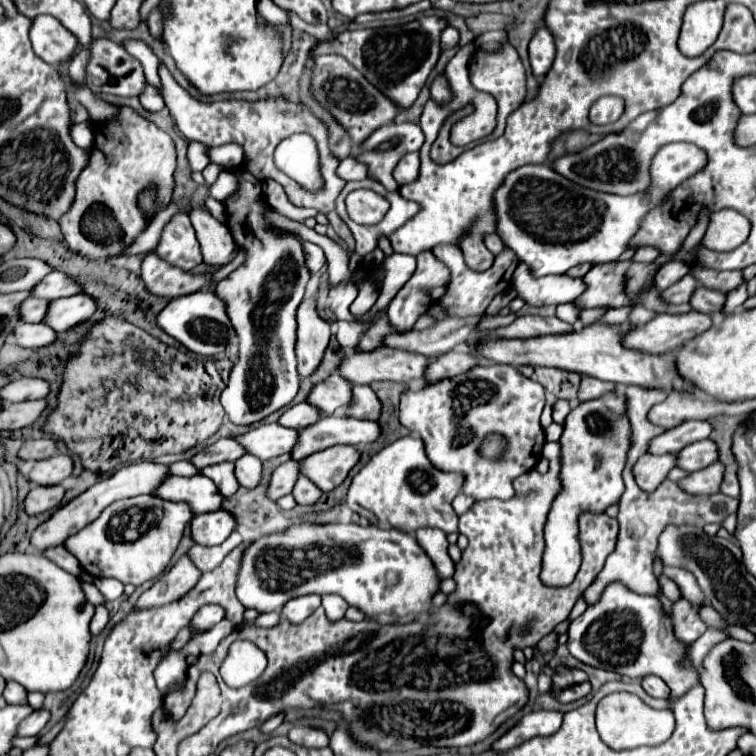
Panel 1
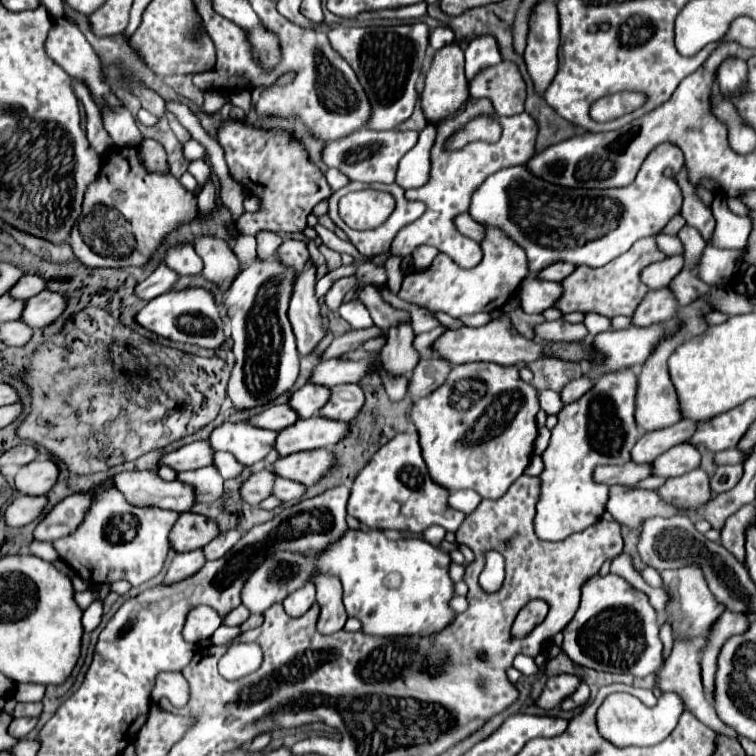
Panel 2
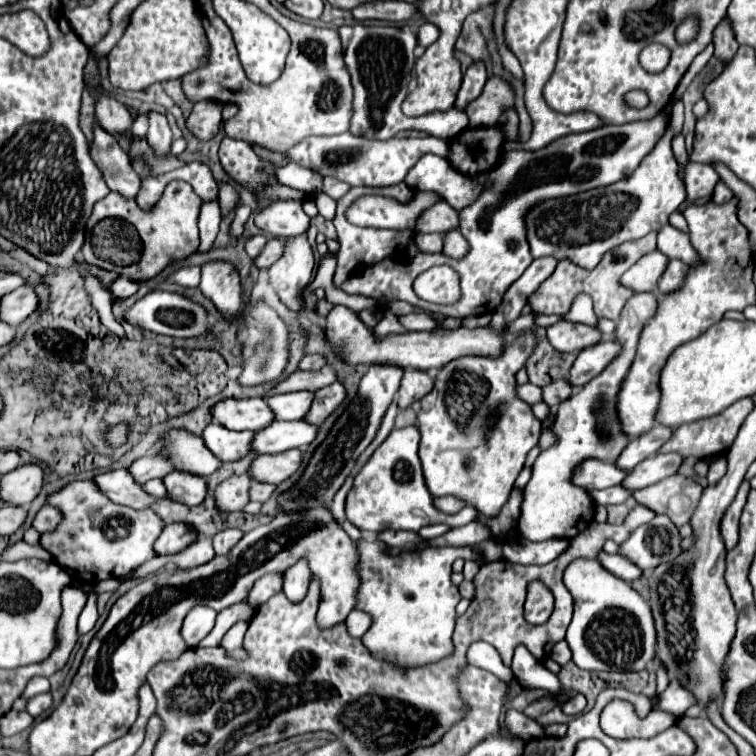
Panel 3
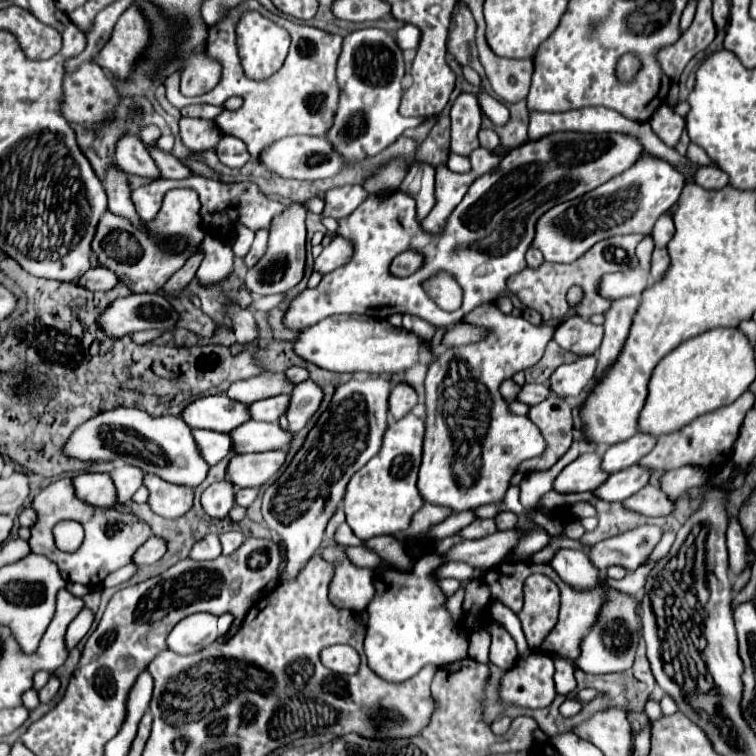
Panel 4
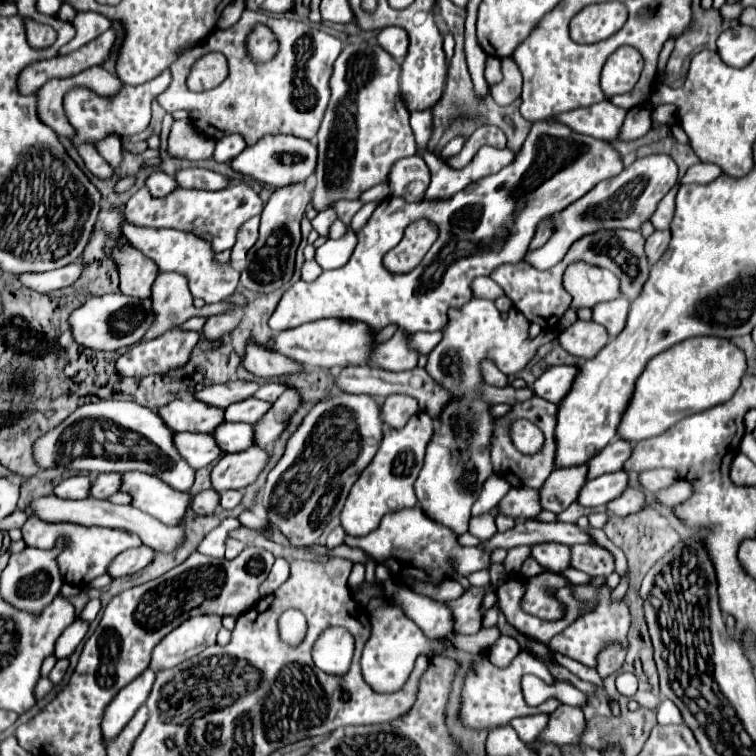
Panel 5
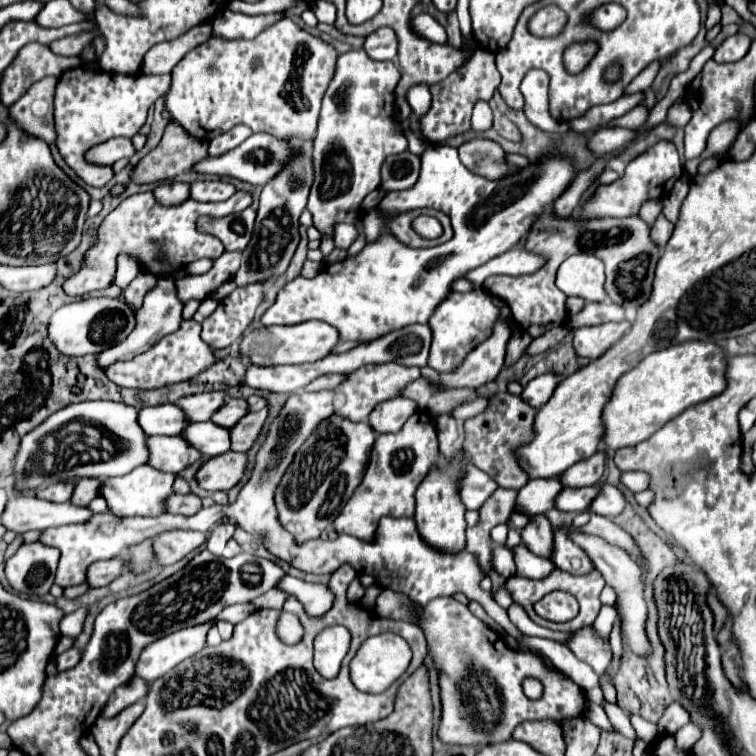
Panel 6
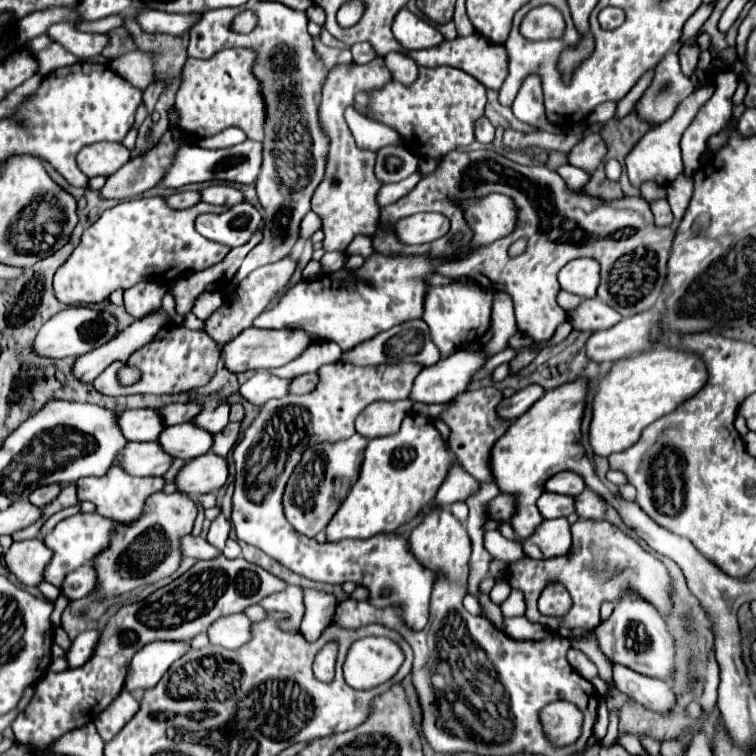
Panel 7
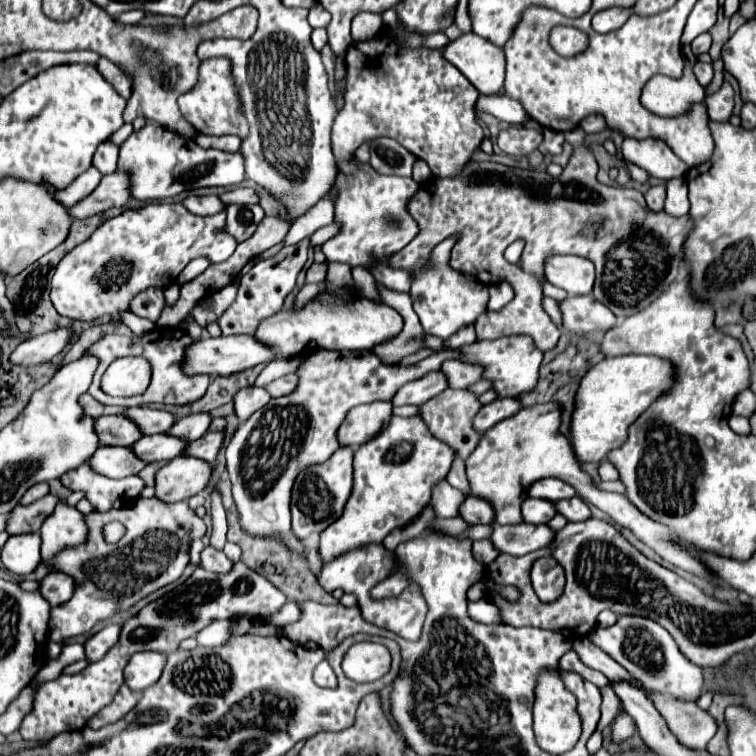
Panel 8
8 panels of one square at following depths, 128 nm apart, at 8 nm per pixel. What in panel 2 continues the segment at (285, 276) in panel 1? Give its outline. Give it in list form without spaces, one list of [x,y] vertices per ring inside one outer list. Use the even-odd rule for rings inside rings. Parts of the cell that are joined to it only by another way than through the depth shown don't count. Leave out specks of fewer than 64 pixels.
[[[278,256],[272,260],[256,258],[230,284],[224,308],[232,326],[232,352],[236,364],[230,372],[226,394],[236,410],[252,410],[266,406],[274,398],[286,394],[298,378],[298,350],[292,324],[288,320],[288,304],[294,292],[298,272],[286,266]]]

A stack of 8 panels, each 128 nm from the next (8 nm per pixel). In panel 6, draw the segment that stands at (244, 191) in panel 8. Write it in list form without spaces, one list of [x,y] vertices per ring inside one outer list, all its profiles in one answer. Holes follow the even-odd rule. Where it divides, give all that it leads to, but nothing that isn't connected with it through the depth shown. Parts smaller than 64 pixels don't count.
[[[196,180],[190,184],[190,198],[198,202],[220,202],[236,192],[234,184],[224,180]]]

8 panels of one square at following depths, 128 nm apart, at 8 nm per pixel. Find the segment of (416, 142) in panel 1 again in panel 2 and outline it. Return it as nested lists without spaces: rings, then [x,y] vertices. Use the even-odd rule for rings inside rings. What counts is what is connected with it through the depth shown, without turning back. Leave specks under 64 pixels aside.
[[[362,128],[346,138],[328,142],[324,150],[324,164],[328,168],[338,168],[342,170],[350,180],[360,180],[360,182],[384,182],[392,184],[398,168],[398,160],[414,148],[418,142],[418,132],[416,130],[370,130]],[[370,176],[370,178],[368,178]]]

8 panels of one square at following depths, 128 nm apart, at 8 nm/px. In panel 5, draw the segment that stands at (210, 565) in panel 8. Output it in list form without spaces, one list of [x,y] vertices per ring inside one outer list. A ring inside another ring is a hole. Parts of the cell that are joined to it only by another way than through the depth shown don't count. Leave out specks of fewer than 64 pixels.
[[[44,496],[38,498],[30,504],[30,508],[34,508],[34,512],[40,518],[50,520],[66,520],[66,522],[78,522],[84,526],[110,526],[110,528],[124,528],[128,532],[134,532],[140,536],[140,540],[154,548],[156,552],[172,552],[174,548],[178,548],[184,540],[184,532],[178,526],[166,526],[162,522],[158,522],[156,518],[150,518],[148,514],[142,514],[138,508],[134,506],[120,506],[120,504],[112,504],[110,500],[94,500],[94,498],[84,498],[84,500],[64,500],[58,496]]]

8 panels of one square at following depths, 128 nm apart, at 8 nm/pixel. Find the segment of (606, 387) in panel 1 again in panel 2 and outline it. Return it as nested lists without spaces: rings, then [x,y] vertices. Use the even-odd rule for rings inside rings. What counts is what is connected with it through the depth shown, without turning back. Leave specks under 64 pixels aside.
[[[586,376],[570,382],[570,384],[566,386],[566,390],[562,390],[562,394],[560,394],[560,396],[562,396],[562,402],[566,402],[566,404],[576,402],[576,400],[582,398],[592,386],[594,386],[594,382],[592,382],[590,378],[586,378]]]

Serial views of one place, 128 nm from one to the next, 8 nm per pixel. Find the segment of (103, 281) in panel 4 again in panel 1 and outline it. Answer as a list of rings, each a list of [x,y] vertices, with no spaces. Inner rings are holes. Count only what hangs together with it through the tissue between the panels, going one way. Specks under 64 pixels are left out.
[[[239,250],[231,262],[218,268],[214,274],[192,274],[162,262],[154,252],[150,252],[150,262],[142,264],[142,280],[146,282],[148,290],[158,296],[180,298],[210,288],[212,284],[218,284],[222,278],[226,278],[242,265],[242,262],[244,262],[244,252]]]

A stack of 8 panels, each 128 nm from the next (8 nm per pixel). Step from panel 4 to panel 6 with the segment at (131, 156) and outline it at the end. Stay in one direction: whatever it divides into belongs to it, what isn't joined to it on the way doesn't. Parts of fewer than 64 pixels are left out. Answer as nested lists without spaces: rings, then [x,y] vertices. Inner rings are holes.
[[[184,182],[178,184],[160,184],[154,188],[154,196],[160,204],[178,204],[190,198],[190,186]]]

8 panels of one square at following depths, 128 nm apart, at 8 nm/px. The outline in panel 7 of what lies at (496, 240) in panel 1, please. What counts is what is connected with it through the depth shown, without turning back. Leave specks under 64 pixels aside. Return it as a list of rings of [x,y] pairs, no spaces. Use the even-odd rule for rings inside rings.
[[[386,146],[378,150],[376,158],[376,178],[384,184],[394,184],[406,180],[418,170],[418,156],[406,146]]]

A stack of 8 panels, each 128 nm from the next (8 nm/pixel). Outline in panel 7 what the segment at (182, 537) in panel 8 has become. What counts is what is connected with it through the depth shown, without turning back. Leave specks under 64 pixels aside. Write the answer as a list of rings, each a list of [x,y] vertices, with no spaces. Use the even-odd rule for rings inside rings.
[[[152,494],[152,498],[146,500],[146,510],[142,518],[130,524],[122,524],[122,530],[118,530],[118,534],[114,536],[110,550],[94,560],[98,570],[96,590],[102,596],[118,596],[122,592],[130,592],[138,586],[154,584],[160,578],[170,576],[182,560],[178,550],[180,536],[192,532],[196,514],[196,504],[186,494]]]

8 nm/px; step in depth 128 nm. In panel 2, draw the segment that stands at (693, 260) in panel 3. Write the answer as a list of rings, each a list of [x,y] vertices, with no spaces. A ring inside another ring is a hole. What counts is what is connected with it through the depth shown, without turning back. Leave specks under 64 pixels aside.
[[[658,234],[658,236],[656,236],[656,244],[658,244],[658,250],[662,250],[666,256],[684,254],[684,248],[682,248],[682,242],[678,240],[678,236]],[[706,246],[698,266],[698,278],[702,278],[710,286],[730,284],[740,270],[742,256],[742,250],[720,250],[714,246]]]

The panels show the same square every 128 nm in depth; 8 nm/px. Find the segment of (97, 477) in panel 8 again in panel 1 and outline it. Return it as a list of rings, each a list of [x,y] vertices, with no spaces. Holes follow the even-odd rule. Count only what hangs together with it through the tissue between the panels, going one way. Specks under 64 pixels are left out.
[[[220,462],[220,464],[214,464],[214,466],[206,466],[202,470],[202,474],[208,476],[218,486],[218,490],[222,490],[224,498],[232,496],[240,488],[232,462]]]

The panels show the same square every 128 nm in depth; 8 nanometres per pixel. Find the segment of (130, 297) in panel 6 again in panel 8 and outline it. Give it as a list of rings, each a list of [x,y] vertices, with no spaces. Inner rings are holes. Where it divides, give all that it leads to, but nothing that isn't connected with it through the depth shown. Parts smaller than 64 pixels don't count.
[[[148,288],[140,294],[136,294],[134,300],[130,302],[130,312],[134,312],[140,318],[148,318],[152,322],[156,322],[160,318],[162,308],[164,308],[162,288]]]

